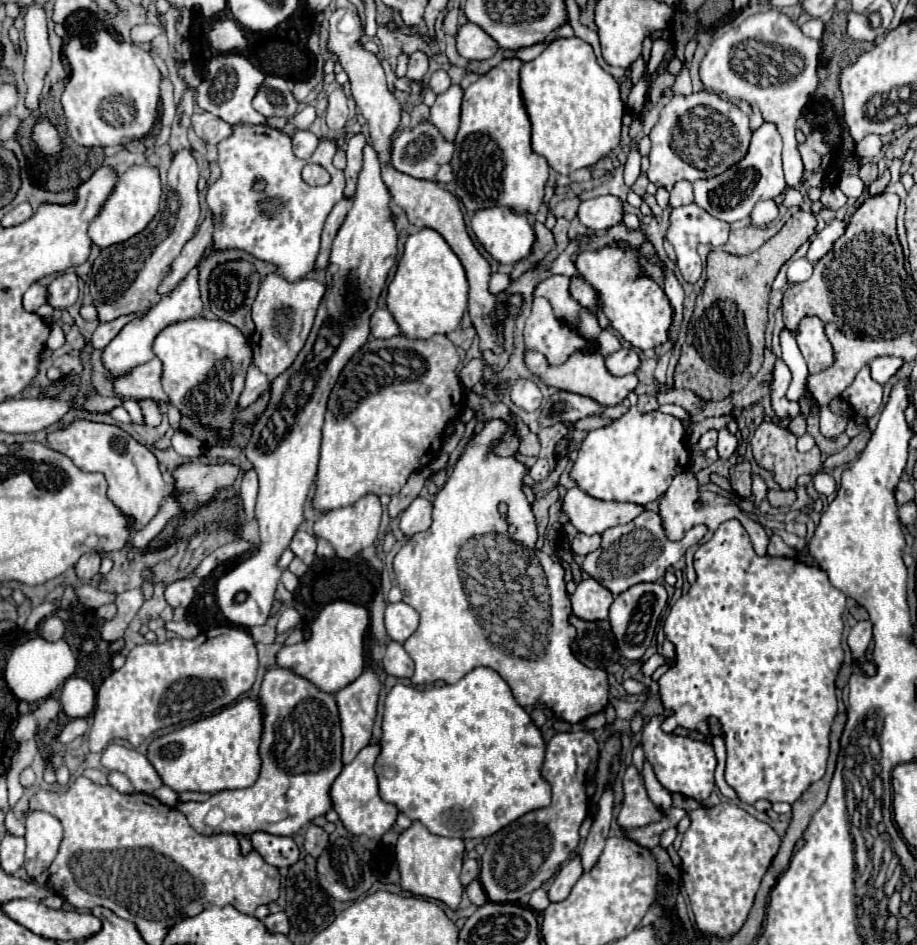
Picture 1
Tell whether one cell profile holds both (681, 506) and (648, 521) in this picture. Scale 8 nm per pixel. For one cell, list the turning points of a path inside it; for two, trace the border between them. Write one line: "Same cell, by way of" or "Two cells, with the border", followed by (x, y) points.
Two cells, with the border (657, 510), (662, 517), (666, 536), (671, 541), (681, 540), (691, 529), (698, 527), (707, 529), (707, 534), (704, 537)

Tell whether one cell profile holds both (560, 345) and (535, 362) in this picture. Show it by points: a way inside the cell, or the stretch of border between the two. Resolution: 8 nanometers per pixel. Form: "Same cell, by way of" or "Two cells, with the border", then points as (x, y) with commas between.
Two cells, with the border (524, 348), (545, 353), (547, 361), (551, 365), (563, 364), (570, 357), (570, 354), (573, 354), (576, 350), (587, 353), (595, 351)

